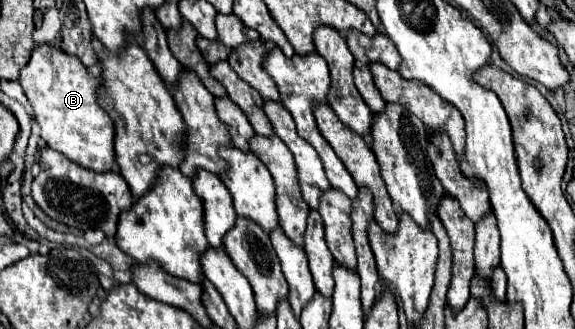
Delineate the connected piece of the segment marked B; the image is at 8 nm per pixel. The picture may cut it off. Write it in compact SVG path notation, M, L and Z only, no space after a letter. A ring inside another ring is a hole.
M37 45L29 63L21 69L19 83L33 107L35 121L41 127L41 137L55 151L61 151L73 163L95 173L107 173L115 163L115 123L107 117L107 111L97 103L101 81L93 77L87 67L57 47Z

